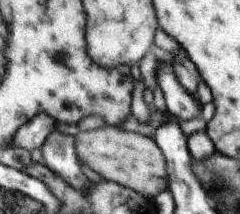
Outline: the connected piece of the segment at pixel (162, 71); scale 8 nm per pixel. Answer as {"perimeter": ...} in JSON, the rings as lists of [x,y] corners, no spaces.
{"perimeter":[[[159,63],[155,67],[155,80],[164,96],[166,112],[178,120],[196,118],[202,110],[196,97],[192,97],[179,83],[171,63]]]}

